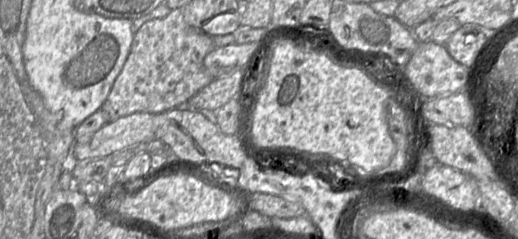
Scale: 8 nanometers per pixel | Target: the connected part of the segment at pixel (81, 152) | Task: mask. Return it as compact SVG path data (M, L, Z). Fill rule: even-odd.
M136 112L109 121L86 142L75 142L72 154L76 160L107 157L125 147L154 138L154 114Z

